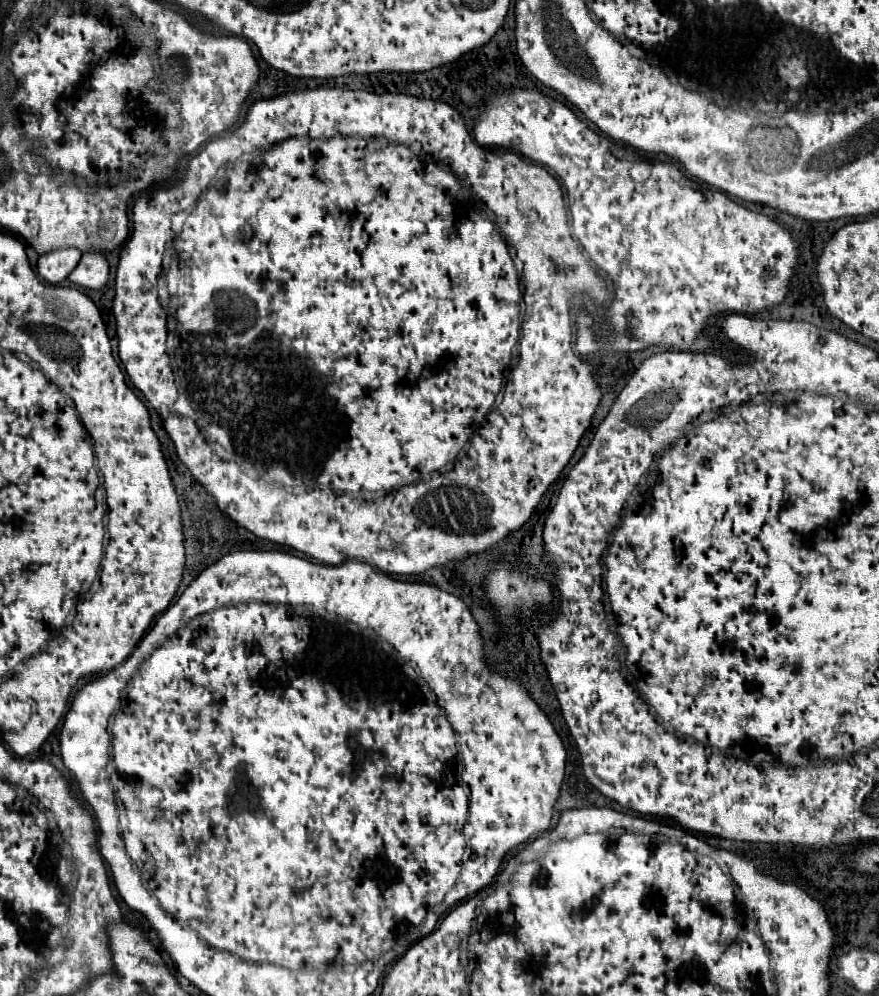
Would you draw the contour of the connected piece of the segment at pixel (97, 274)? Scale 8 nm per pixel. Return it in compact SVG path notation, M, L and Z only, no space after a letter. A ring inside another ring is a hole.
M83 253L79 265L69 275L71 283L93 291L101 291L107 279L109 279L109 265L101 253Z

